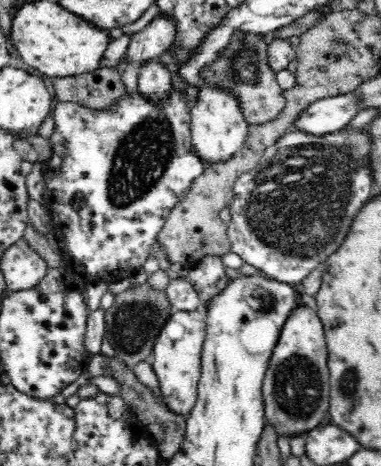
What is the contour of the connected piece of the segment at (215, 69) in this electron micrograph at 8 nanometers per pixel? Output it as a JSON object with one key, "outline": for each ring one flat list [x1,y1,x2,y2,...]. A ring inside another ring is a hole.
{"outline":[[238,31,219,55,200,72,201,85,229,92,240,105,243,117,249,125,261,125,275,119,283,109,283,90,276,79,276,71,268,63,269,41,263,34]]}

